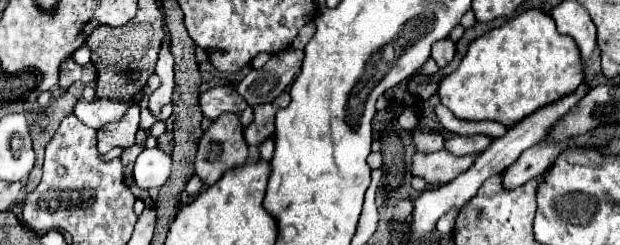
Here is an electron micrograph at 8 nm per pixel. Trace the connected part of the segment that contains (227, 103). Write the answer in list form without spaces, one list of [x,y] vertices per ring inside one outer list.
[[[216,86],[200,94],[200,110],[208,120],[216,120],[224,112],[242,114],[248,124],[252,122],[252,108],[244,102],[244,98],[232,86]]]

